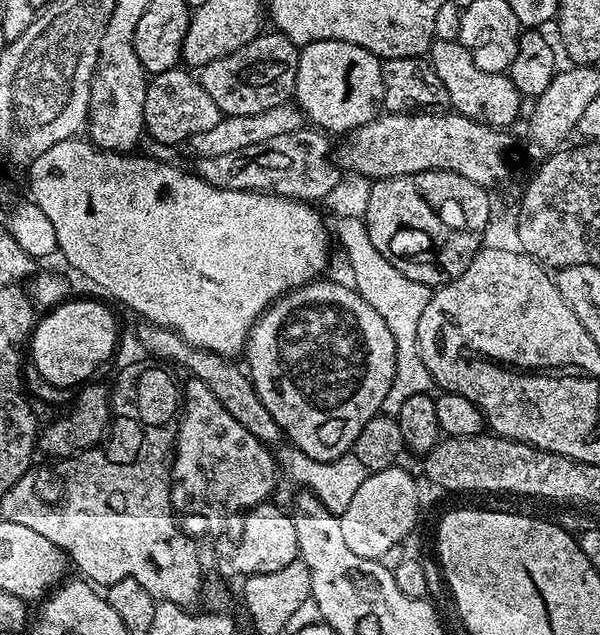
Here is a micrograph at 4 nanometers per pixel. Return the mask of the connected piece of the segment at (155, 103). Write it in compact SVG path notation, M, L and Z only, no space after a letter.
M184 67L155 74L146 87L146 107L144 108L144 132L160 145L180 145L187 142L198 131L210 131L222 116L218 103L210 99L206 87L200 85L195 76Z

